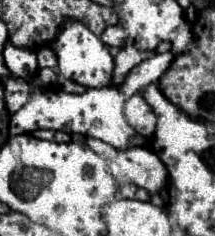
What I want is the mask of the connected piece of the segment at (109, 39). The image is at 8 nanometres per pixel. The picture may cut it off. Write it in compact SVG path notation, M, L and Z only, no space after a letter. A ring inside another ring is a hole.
M109 26L99 38L101 38L107 46L117 46L117 48L125 46L125 42L127 42L127 34L125 34L125 30L123 30L121 26Z

